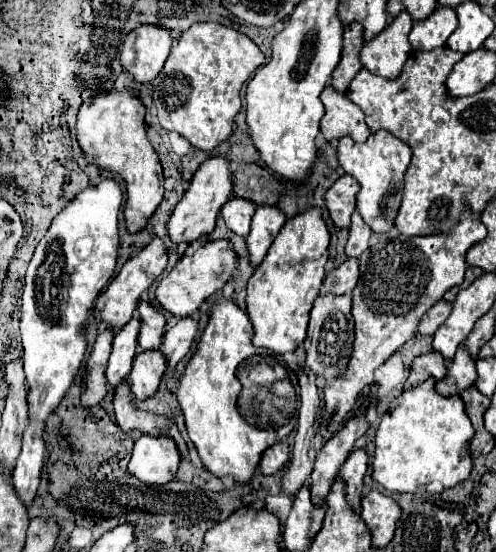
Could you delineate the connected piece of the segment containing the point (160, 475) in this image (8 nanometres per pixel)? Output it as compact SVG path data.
M141 435L135 441L129 471L147 485L163 485L175 479L181 463L181 453L173 439L159 435Z

